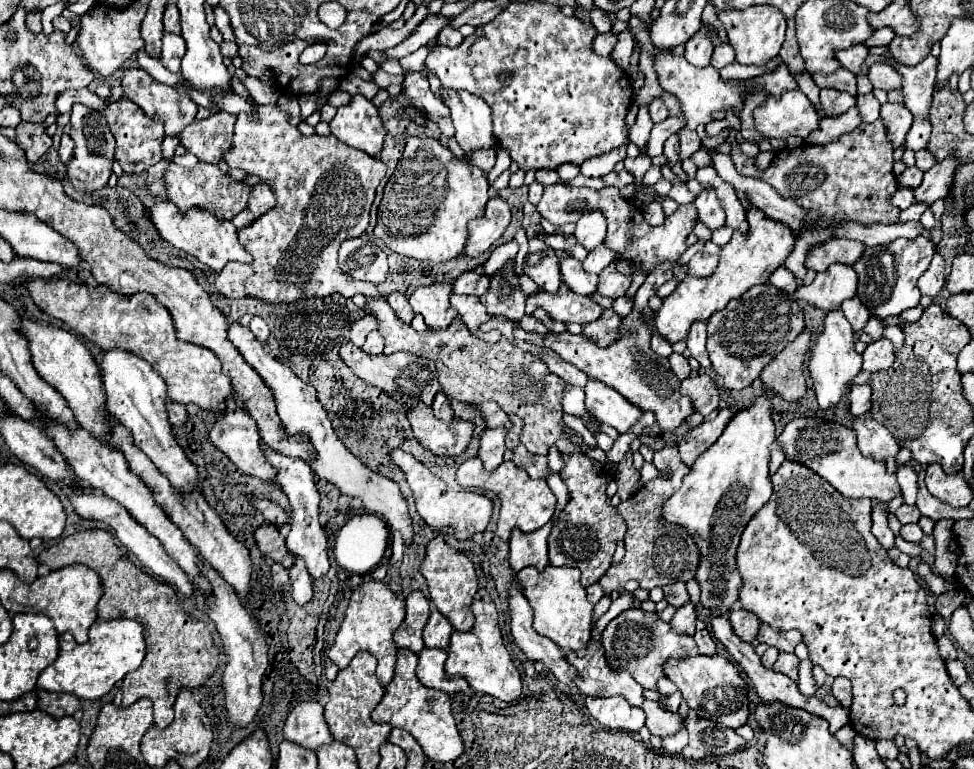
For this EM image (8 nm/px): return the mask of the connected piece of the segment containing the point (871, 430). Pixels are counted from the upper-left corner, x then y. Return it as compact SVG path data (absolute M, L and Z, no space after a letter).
M855 418L855 434L859 450L873 460L885 462L889 456L895 458L899 454L899 444L893 434L873 418Z

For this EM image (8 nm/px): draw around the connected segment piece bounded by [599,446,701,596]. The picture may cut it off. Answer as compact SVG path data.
M675 446L663 448L663 450L655 450L655 458L653 464L657 466L657 470L661 472L669 472L669 476L659 476L655 480L651 480L649 484L641 486L629 500L621 502L617 506L619 514L623 516L625 524L627 524L627 534L625 534L625 556L619 564L611 566L605 576L599 580L599 584L603 586L605 594L609 596L615 590L623 590L623 586L629 580L639 582L639 586L643 590L651 590L655 586L665 586L665 584L673 584L673 582L689 582L695 578L699 560L701 560L701 550L697 550L697 544L693 542L691 534L687 534L687 530L683 526L673 526L673 524L665 524L661 522L661 506L665 504L665 498L669 498L669 494L677 492L681 488L681 480L683 476L689 472L689 466L685 466L679 458L679 452Z

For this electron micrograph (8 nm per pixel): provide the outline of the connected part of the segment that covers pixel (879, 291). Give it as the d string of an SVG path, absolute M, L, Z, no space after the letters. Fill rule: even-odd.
M925 236L915 240L899 238L891 246L873 246L867 248L863 258L853 264L859 276L857 296L867 306L867 310L879 318L901 314L907 308L919 304L921 292L917 290L917 278L929 268L929 262L935 254L935 246Z

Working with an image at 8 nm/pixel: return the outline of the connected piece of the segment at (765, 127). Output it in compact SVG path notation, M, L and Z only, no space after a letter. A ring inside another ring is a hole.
M795 88L795 90L787 90L781 96L781 100L767 98L767 102L755 110L755 126L767 138L783 138L783 140L789 136L807 138L813 130L819 128L819 114L813 102L799 88Z

